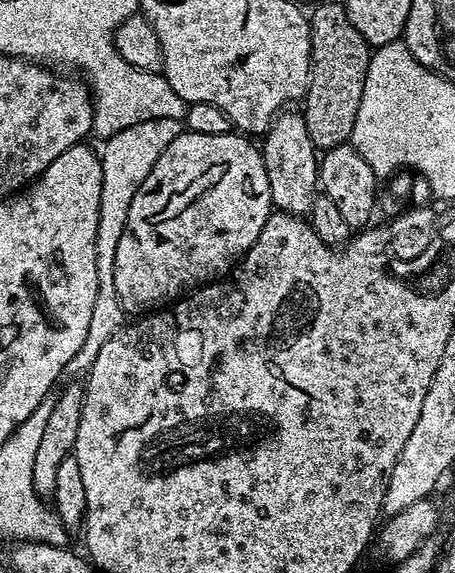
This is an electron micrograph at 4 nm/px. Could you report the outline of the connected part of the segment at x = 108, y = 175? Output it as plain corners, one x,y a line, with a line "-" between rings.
155,119
142,121
138,125
130,125
130,129
122,129
118,133
107,136
108,143
100,155
102,165
102,201
98,205
98,233
96,234
96,264
98,265
98,293
94,297
94,313
90,313
90,329
86,329
86,341
82,341
82,349
70,360
67,370
86,373
94,365
94,357
98,357
98,349
118,333
118,329
126,322
126,313
118,301
118,289
114,287
114,255
118,249
118,241
122,241
122,233
126,229
126,217
130,217
130,203
134,195
150,177
150,169
166,153
166,145
174,141
182,130
179,119

